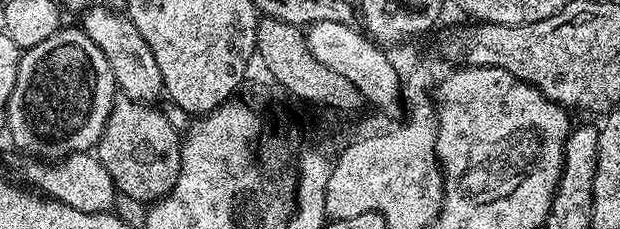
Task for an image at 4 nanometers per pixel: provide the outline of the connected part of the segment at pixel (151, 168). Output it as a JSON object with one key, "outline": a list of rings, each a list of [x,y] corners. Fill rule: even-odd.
{"outline":[[[123,96],[111,105],[109,118],[99,137],[97,157],[99,162],[109,172],[115,181],[116,191],[135,202],[150,204],[158,202],[177,184],[177,176],[181,168],[181,134],[175,131],[175,126],[154,105],[139,102],[136,99]]]}

